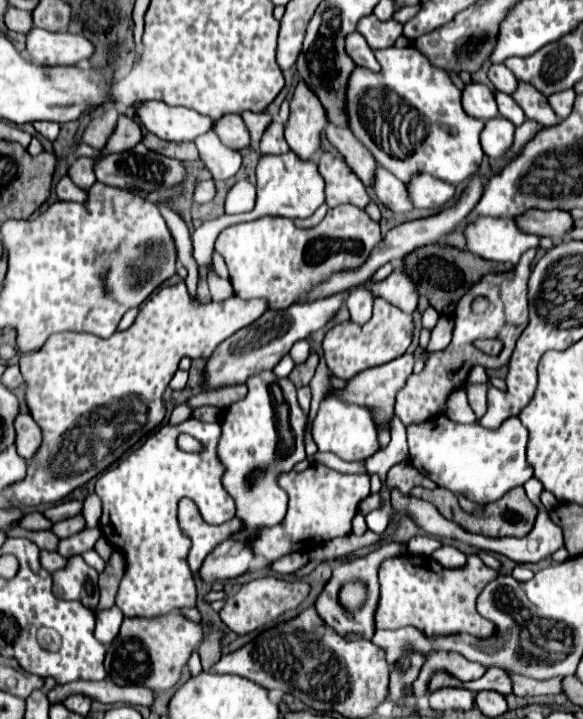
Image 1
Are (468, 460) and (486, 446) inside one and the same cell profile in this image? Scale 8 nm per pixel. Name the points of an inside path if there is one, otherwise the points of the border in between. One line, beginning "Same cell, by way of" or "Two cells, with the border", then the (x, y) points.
Same cell, by way of (476, 451)

